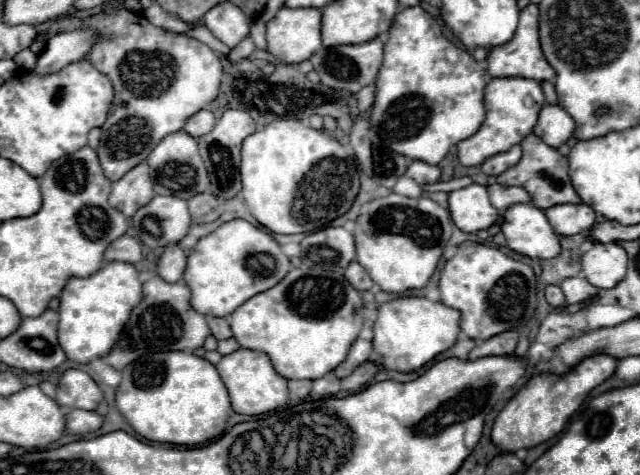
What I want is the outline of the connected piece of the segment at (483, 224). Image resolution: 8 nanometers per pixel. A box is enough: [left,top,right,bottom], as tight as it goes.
[449,183,499,233]

